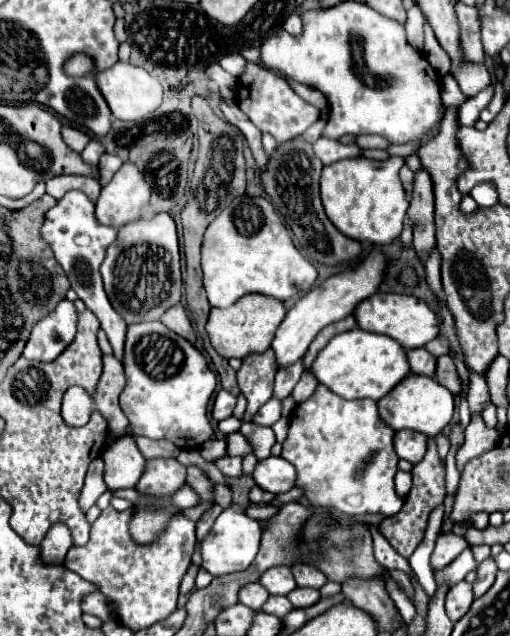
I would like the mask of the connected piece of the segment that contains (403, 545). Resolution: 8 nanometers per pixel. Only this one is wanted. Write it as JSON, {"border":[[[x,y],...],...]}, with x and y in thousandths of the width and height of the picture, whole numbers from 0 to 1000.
{"border":[[[849,687],[837,690],[837,712],[833,712],[833,719],[818,731],[810,731],[806,747],[810,747],[810,766],[806,766],[802,778],[794,781],[790,800],[775,813],[755,813],[743,822],[743,838],[794,879],[802,879],[806,869],[814,866],[814,860],[829,851],[833,835],[837,835],[841,810],[849,807],[853,797],[869,794],[869,785],[873,785],[873,725],[865,725]]]}

